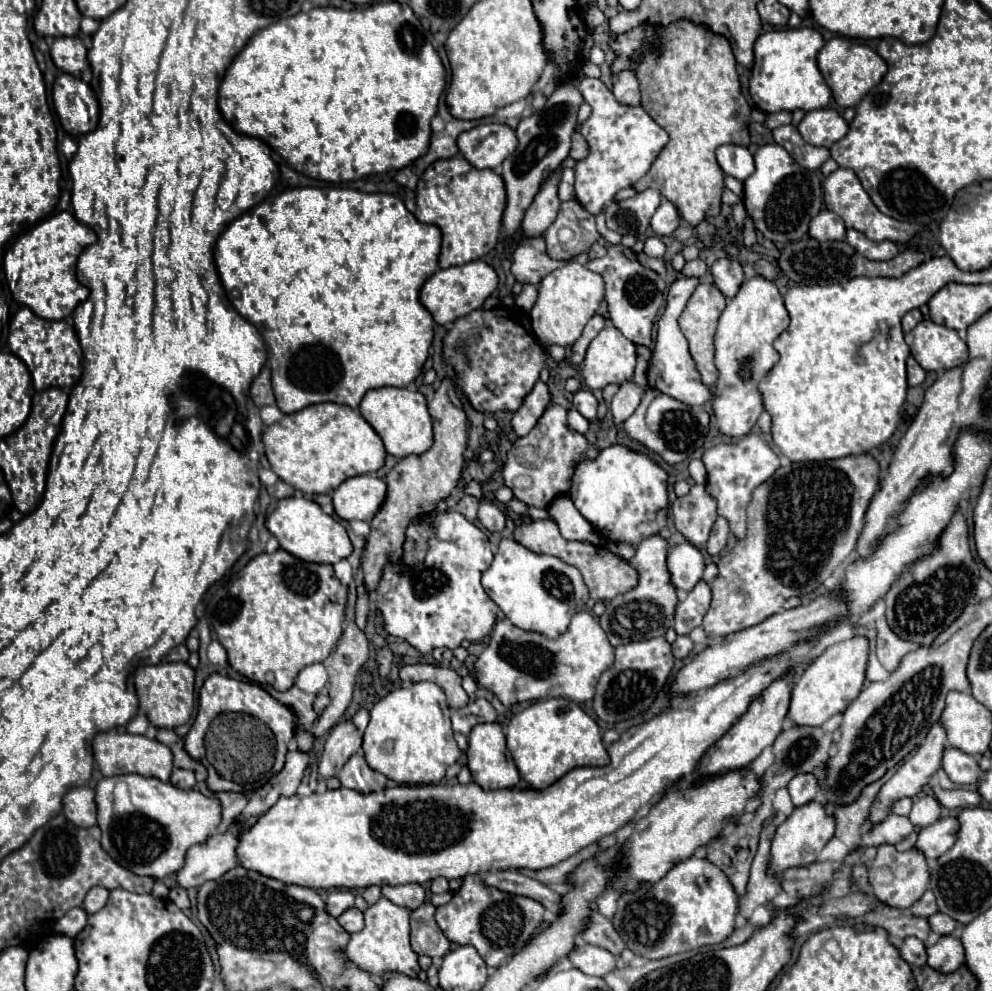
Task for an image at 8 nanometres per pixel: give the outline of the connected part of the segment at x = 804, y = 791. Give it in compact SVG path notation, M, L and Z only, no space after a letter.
M799 774L799 778L793 778L787 786L789 796L793 800L793 806L803 806L811 802L817 796L817 780L811 778L811 774Z

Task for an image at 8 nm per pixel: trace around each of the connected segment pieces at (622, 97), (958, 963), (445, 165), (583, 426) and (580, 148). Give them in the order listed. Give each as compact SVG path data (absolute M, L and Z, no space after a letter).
M627 68L619 74L613 74L613 94L617 98L617 102L629 104L629 106L637 106L639 104L639 80L635 76L633 68Z
M941 936L939 942L931 948L927 948L927 964L941 972L941 974L951 974L963 966L965 960L965 950L959 938L955 936Z
M455 156L449 160L437 160L431 164L423 178L417 184L417 210L415 218L425 224L433 224L441 230L441 254L439 254L439 268L451 268L459 264L467 264L473 260L483 258L491 252L497 244L497 236L501 230L501 218L505 210L505 184L503 178L493 170L475 170L465 158Z
M575 408L569 410L569 414L567 414L567 422L569 422L569 428L573 428L575 432L581 432L581 434L585 434L587 428L589 428L589 422L587 422Z
M575 130L573 132L573 136L571 136L571 142L573 142L573 146L571 146L571 152L569 152L569 156L573 158L573 160L579 160L579 158L583 158L583 154L587 154L587 142L583 142L583 136Z

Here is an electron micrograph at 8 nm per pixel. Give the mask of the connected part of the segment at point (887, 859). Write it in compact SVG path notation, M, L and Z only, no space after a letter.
M881 844L869 868L869 882L877 900L889 902L889 906L893 908L911 908L929 886L929 866L923 852L919 850L897 852L893 844Z

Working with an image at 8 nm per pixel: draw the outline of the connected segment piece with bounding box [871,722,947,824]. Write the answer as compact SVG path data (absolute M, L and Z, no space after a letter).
M937 722L935 726L931 726L927 738L925 738L923 744L917 748L917 752L915 752L911 758L907 758L907 760L903 762L903 766L895 772L895 776L893 776L891 780L887 780L887 784L881 788L877 800L875 800L873 808L871 808L871 822L873 822L873 824L877 824L877 822L881 822L881 820L887 818L887 814L889 814L889 806L887 806L887 804L889 804L889 802L899 800L899 798L903 798L903 796L915 796L915 794L929 782L929 778L941 768L941 758L943 758L945 746L947 746L947 732L945 732L945 728Z

